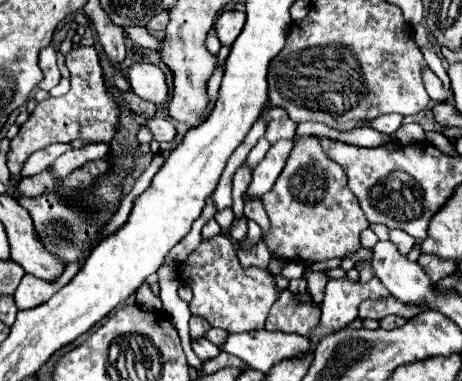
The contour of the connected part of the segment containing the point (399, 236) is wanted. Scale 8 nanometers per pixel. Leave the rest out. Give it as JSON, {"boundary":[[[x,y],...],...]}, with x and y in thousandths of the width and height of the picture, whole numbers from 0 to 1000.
{"boundary":[[[846,604],[842,619],[846,619],[846,635],[864,651],[864,667],[872,667],[872,672],[898,646],[898,625],[885,619],[885,614],[872,609],[872,604]]]}

